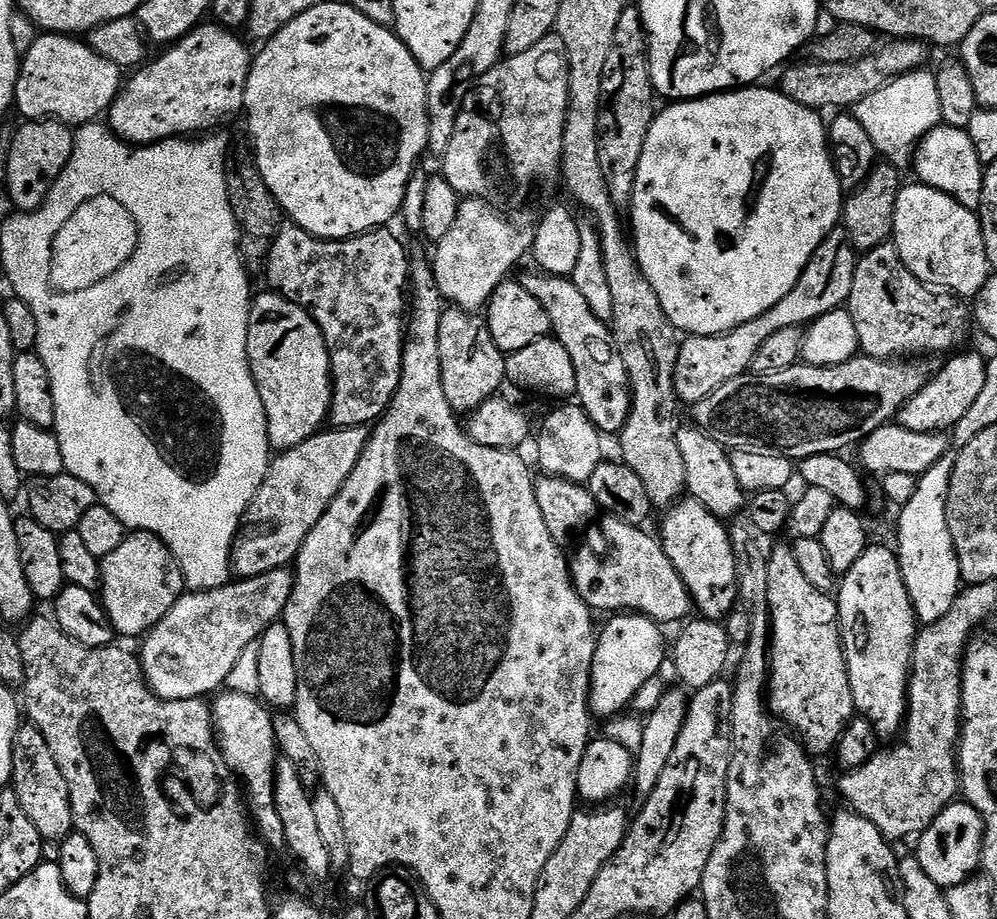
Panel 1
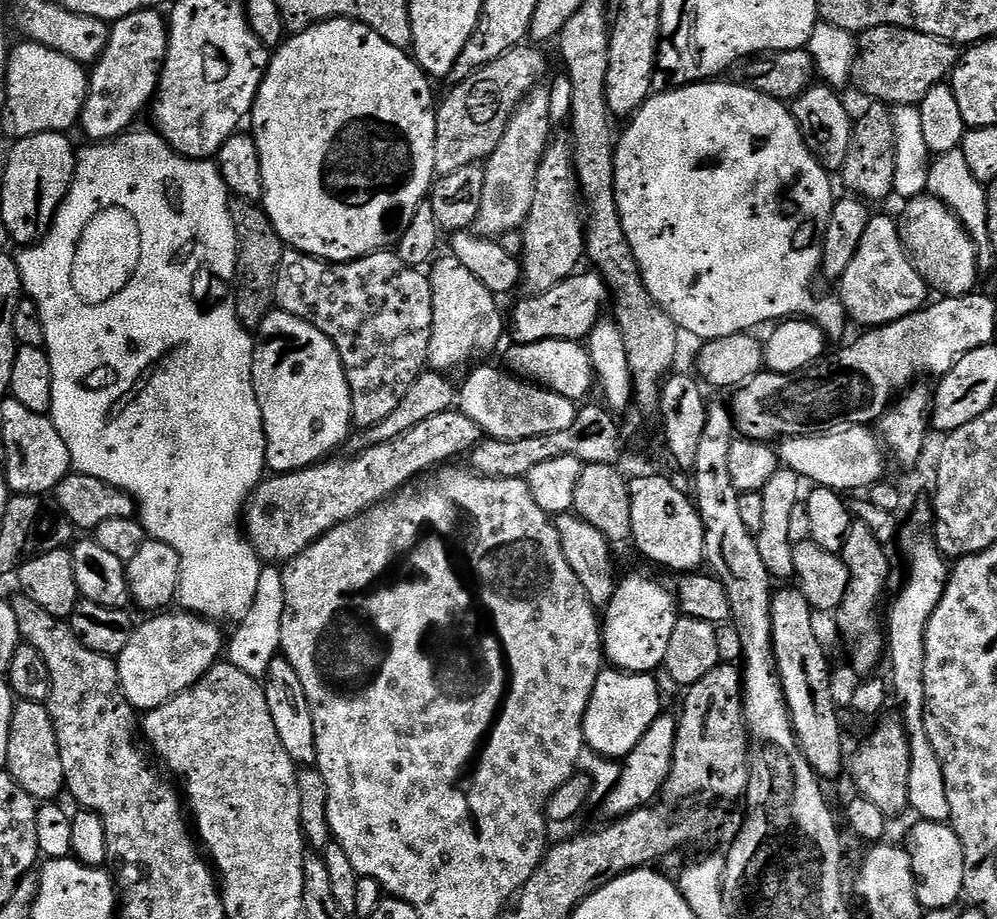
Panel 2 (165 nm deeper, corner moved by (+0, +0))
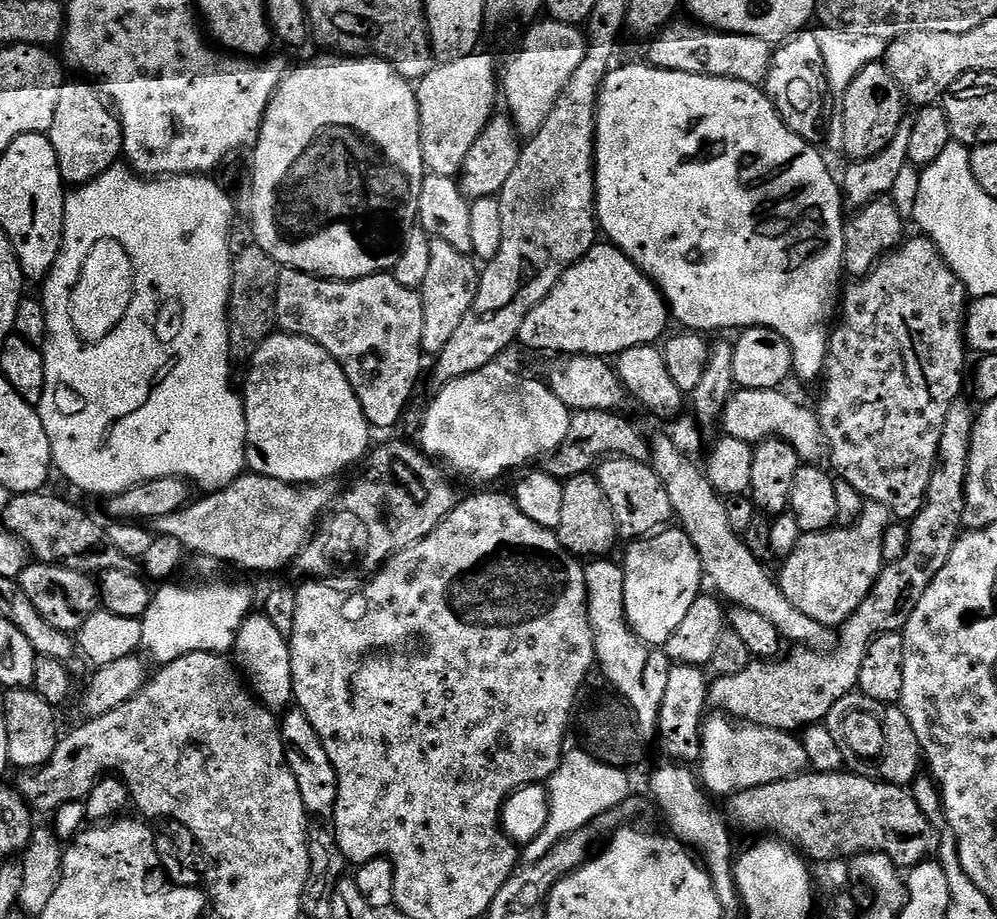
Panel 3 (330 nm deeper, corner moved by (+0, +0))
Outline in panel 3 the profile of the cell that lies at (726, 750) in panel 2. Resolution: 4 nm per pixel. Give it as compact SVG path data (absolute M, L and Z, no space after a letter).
M955 400L950 410L946 410L946 422L942 426L942 438L938 438L938 454L930 474L930 486L926 486L924 505L908 524L908 552L902 554L898 562L885 563L881 568L870 594L840 626L840 637L835 637L834 647L824 651L796 646L788 657L756 658L738 674L716 676L708 685L708 702L713 709L744 722L795 733L827 721L830 710L834 710L834 702L846 698L859 687L858 675L872 638L903 631L926 592L926 586L938 578L938 570L946 566L950 550L954 550L962 535L966 470L978 415L977 409L972 409L973 401L969 400Z

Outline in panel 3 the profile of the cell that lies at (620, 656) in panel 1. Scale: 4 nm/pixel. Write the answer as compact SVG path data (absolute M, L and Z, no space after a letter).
M679 526L665 527L651 536L631 541L627 547L624 560L622 559L626 574L626 618L638 638L645 640L649 646L662 646L670 638L670 634L678 630L682 618L686 618L690 611L690 606L694 606L694 602L702 595L700 583L703 585L706 577L698 558L698 550L694 550L694 542L690 542L684 529Z

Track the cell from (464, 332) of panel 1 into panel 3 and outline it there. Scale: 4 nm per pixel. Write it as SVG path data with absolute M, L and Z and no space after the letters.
M433 239L430 246L430 270L426 274L423 288L419 289L420 299L424 302L422 346L425 353L438 354L446 346L446 342L450 342L462 323L462 318L466 318L470 306L474 306L480 274L477 261L469 253L459 252L449 243Z

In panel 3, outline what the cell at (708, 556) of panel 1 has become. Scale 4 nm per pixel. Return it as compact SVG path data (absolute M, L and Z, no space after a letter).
M613 456L600 461L594 472L602 486L602 494L610 502L610 510L616 519L616 530L625 541L639 540L663 529L673 519L670 494L658 478L651 463L634 462L630 458Z

